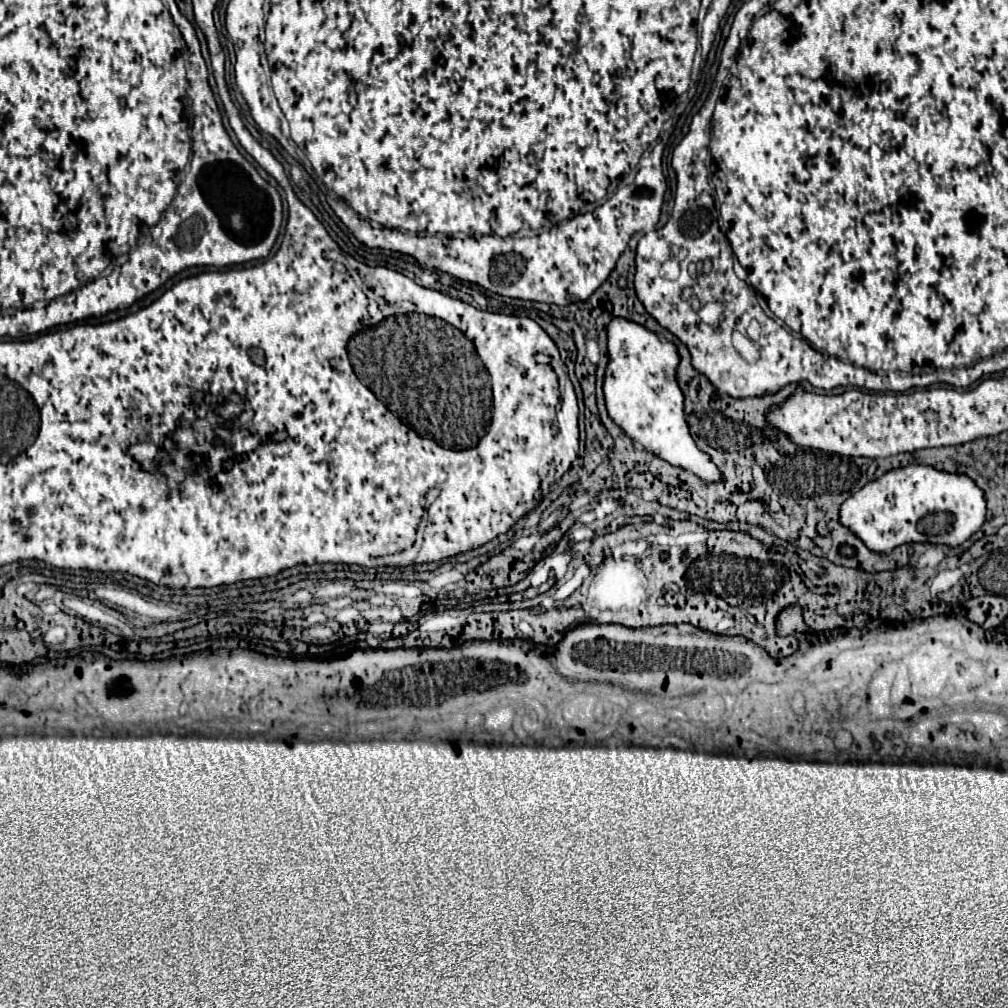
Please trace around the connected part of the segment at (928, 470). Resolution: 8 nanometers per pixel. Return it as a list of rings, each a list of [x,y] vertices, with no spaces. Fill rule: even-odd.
[[[925,464],[893,468],[881,478],[867,482],[839,506],[841,526],[853,532],[871,552],[883,556],[891,554],[891,550],[901,544],[918,542],[957,548],[983,526],[985,514],[985,494],[967,474],[951,474]],[[923,508],[927,508],[927,514],[921,518]],[[917,518],[921,520],[917,522]]]

